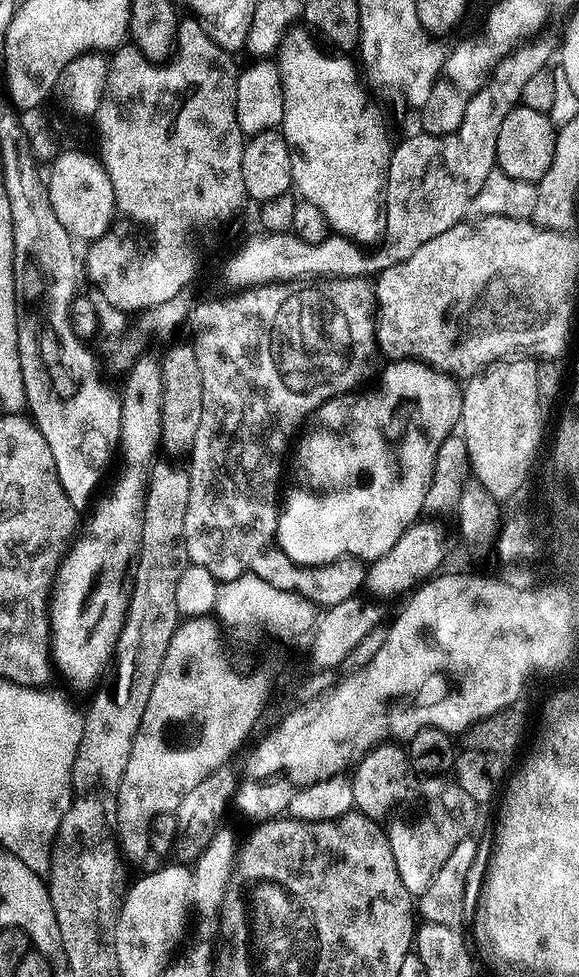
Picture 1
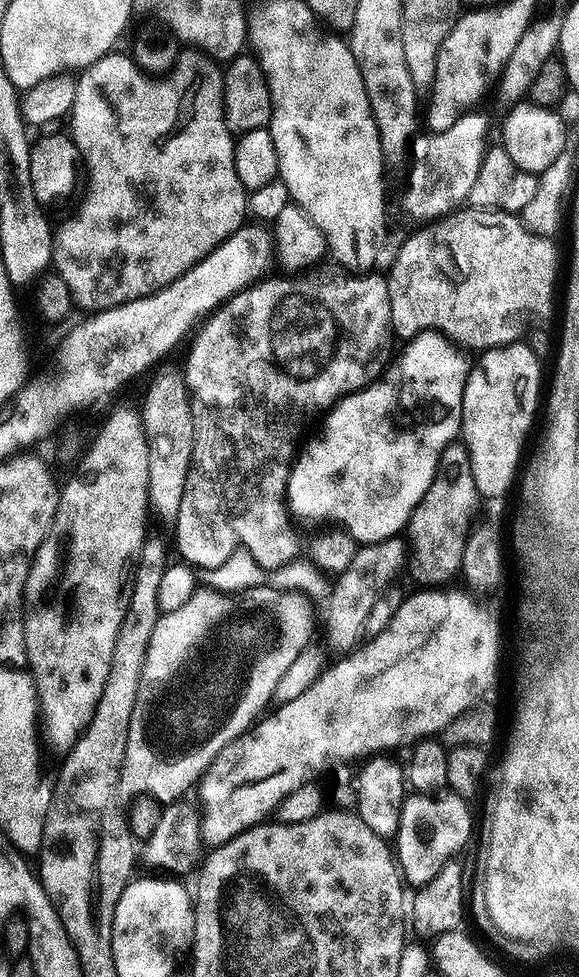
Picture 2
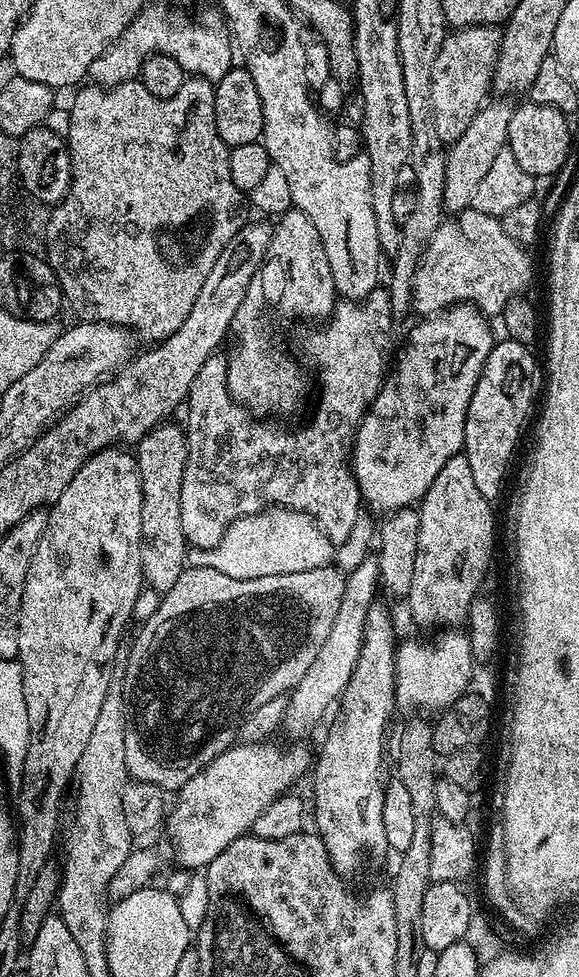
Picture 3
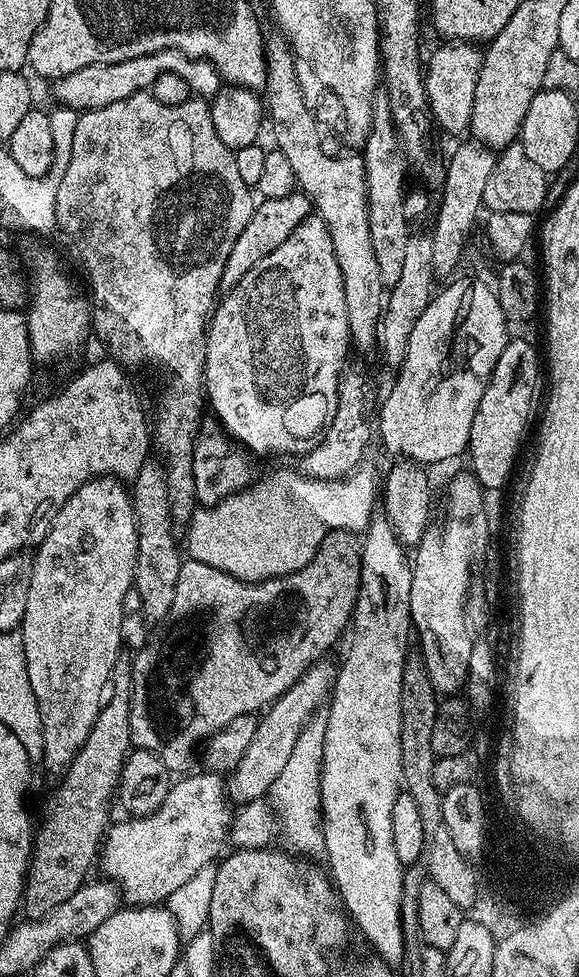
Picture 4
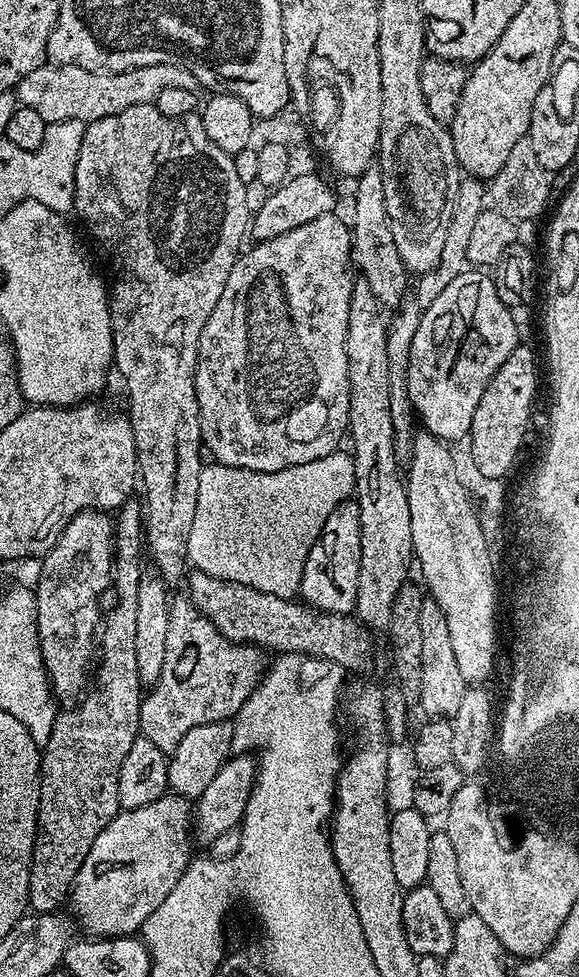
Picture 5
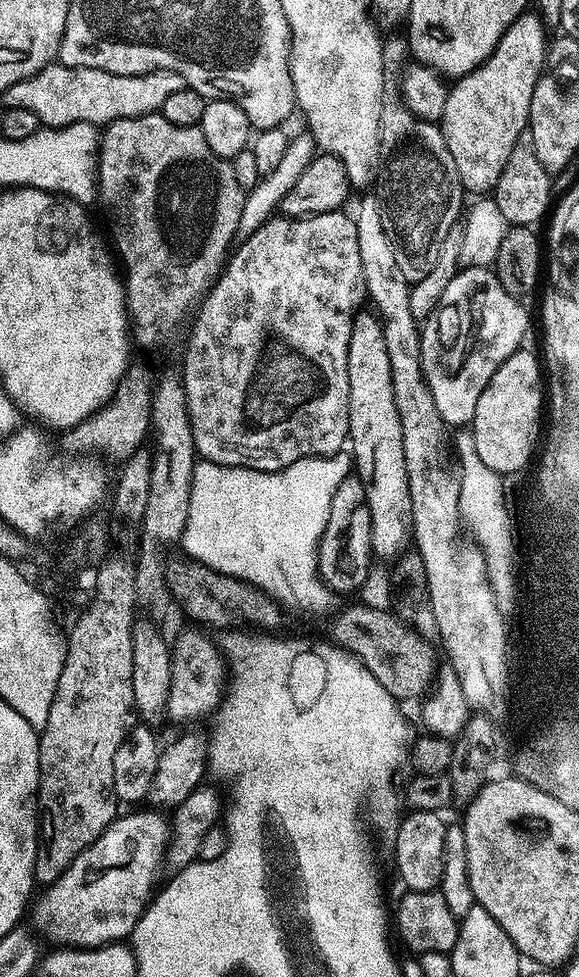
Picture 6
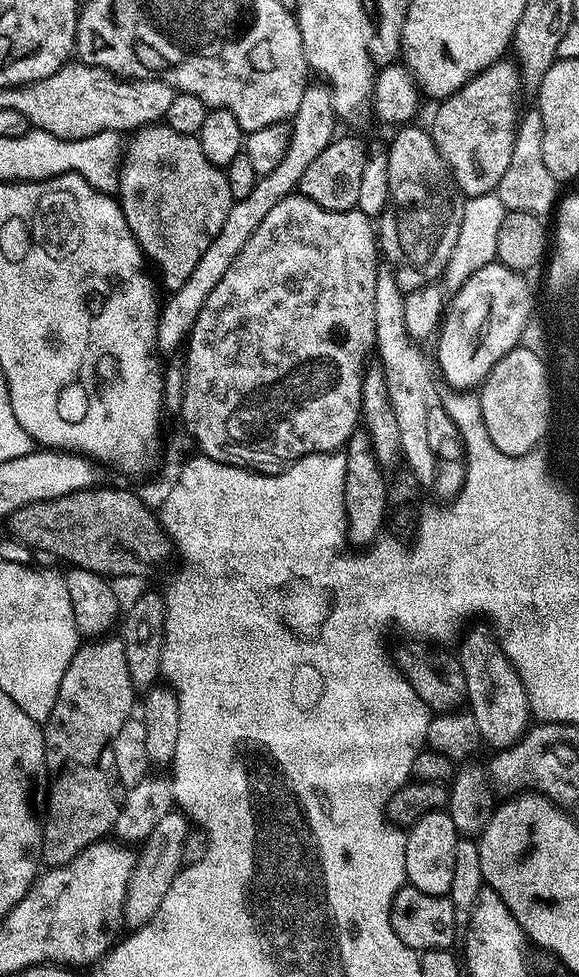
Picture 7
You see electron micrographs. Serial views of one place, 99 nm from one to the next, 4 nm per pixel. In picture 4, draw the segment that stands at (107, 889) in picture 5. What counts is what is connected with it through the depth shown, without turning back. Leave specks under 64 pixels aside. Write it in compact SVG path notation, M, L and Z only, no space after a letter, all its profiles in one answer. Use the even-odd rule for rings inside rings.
M199 771L193 776L185 775L180 778L185 780L177 779L166 798L162 798L162 806L158 806L154 814L124 818L121 824L113 823L107 829L98 853L98 868L105 872L101 873L109 881L115 882L122 889L125 905L163 905L168 896L178 890L178 886L190 882L190 878L194 878L198 870L209 867L221 855L220 847L228 840L228 828L232 824L234 808L228 799L225 777L219 772Z

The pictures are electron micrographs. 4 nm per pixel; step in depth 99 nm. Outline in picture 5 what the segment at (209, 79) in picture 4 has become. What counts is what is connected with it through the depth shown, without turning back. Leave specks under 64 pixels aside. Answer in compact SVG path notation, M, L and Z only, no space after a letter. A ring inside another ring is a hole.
M45 62L30 70L14 89L14 95L21 105L37 112L47 124L57 124L67 120L97 120L130 106L155 102L162 90L178 87L183 90L197 91L194 74L182 66L159 64L142 66L129 72L91 72L69 64Z

